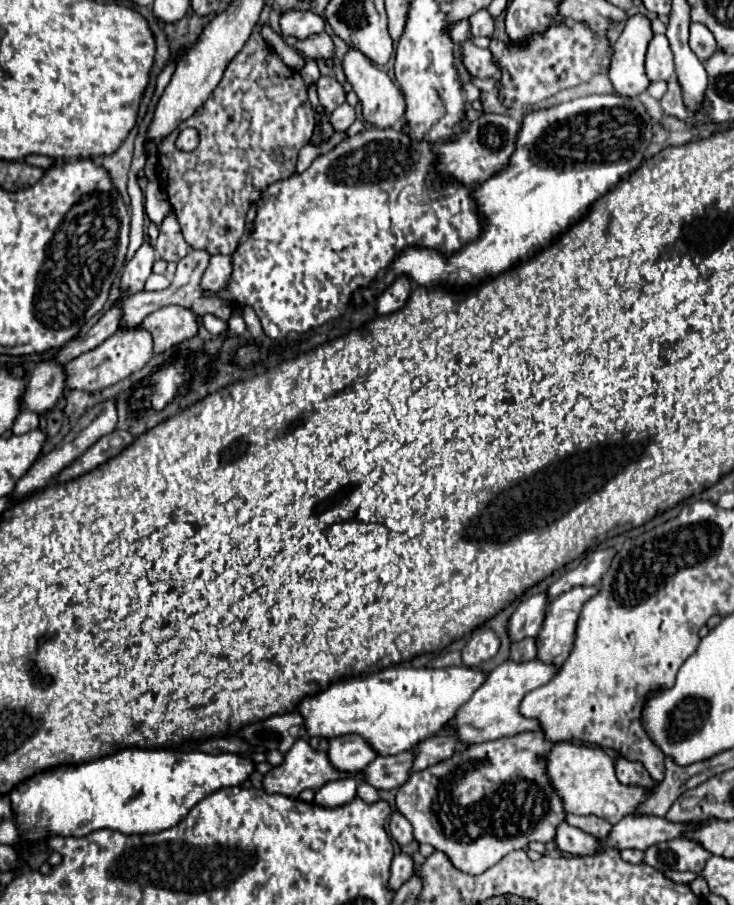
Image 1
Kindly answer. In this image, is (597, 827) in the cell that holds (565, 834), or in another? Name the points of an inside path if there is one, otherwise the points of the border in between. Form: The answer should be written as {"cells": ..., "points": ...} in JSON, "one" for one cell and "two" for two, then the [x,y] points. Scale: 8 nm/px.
{"cells":"two","points":[[565,821],[570,826],[579,828],[587,835],[599,839]]}

